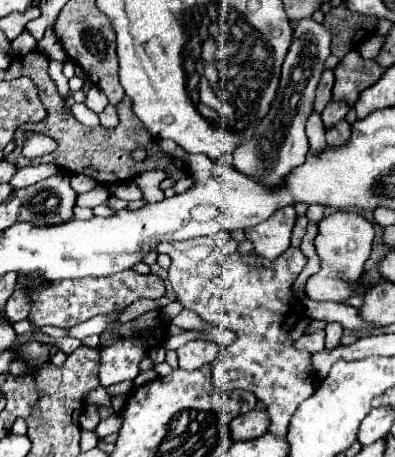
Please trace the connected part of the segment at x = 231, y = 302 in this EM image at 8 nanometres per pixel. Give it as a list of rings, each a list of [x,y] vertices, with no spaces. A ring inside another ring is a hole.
[[[194,238],[184,242],[164,242],[158,246],[158,252],[170,254],[172,266],[170,266],[170,282],[174,292],[178,294],[178,300],[184,304],[184,308],[194,310],[202,320],[212,322],[218,328],[226,328],[238,334],[238,340],[230,344],[228,348],[222,348],[218,358],[212,364],[214,384],[220,390],[250,390],[256,394],[258,400],[264,402],[266,412],[270,416],[270,432],[274,432],[278,438],[286,438],[290,418],[300,402],[310,398],[314,394],[314,378],[316,372],[310,364],[310,352],[300,352],[292,346],[292,340],[288,338],[288,330],[300,320],[302,306],[300,302],[290,294],[290,288],[298,274],[302,272],[306,264],[306,256],[298,248],[288,248],[278,260],[268,262],[258,258],[256,254],[240,256],[238,252],[232,256],[222,254],[214,244],[212,238]]]

